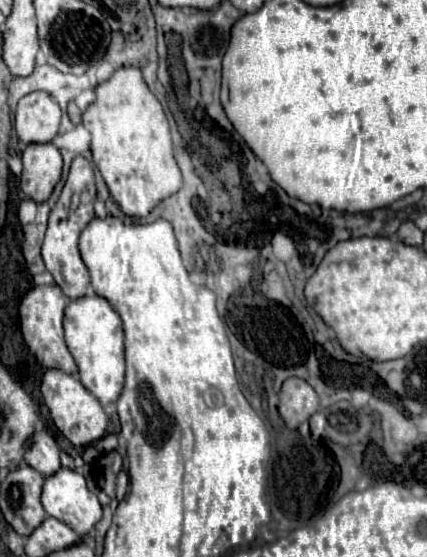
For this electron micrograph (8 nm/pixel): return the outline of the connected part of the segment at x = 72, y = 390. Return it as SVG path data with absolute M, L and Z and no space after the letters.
M47 369L41 381L41 393L43 393L45 405L49 407L53 423L75 447L85 447L105 435L109 417L103 411L97 397L91 391L87 391L75 375L63 373L59 369Z

